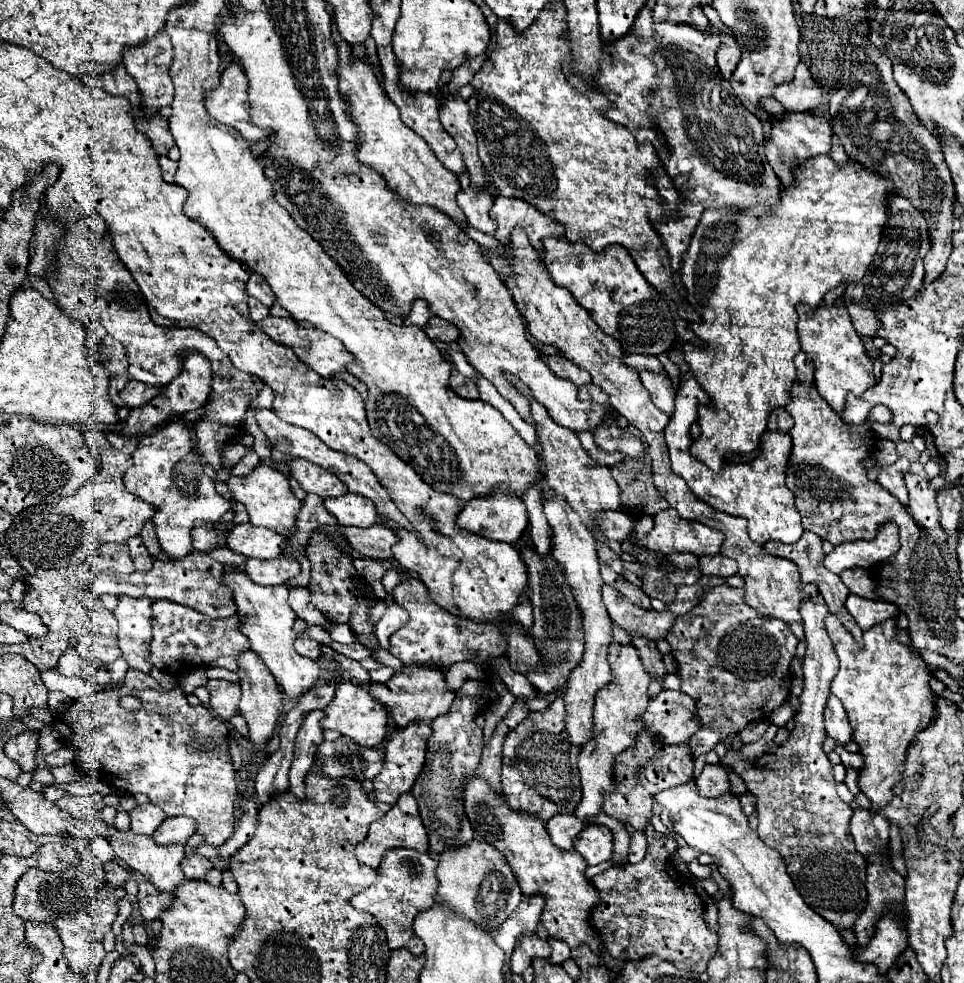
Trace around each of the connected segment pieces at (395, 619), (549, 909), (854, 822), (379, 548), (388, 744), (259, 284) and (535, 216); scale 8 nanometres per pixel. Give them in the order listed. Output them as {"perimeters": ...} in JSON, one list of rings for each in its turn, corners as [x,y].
{"perimeters":[[[[392,604],[384,612],[384,616],[380,618],[380,622],[376,624],[376,636],[378,636],[378,640],[382,644],[386,644],[388,638],[390,638],[390,634],[394,634],[396,630],[400,630],[404,622],[408,622],[408,612],[404,612],[398,604]]],[[[472,774],[472,780],[464,784],[464,810],[474,832],[506,856],[522,888],[522,894],[544,894],[546,906],[542,912],[542,924],[546,926],[548,934],[566,942],[570,948],[588,944],[592,952],[602,956],[600,936],[596,936],[596,930],[592,930],[588,918],[594,904],[598,902],[598,894],[584,876],[584,870],[588,866],[586,860],[576,850],[560,852],[548,838],[546,824],[538,816],[508,808],[504,796],[496,796],[496,790],[488,786],[488,782],[478,774]]],[[[856,808],[850,820],[850,830],[852,830],[856,850],[864,856],[870,854],[872,850],[874,852],[880,850],[880,846],[886,846],[888,828],[890,822],[882,814],[872,814],[870,810],[864,808]]],[[[374,524],[370,528],[338,528],[338,532],[354,552],[374,560],[392,558],[390,548],[398,542],[398,536],[384,524]]],[[[408,724],[408,728],[400,728],[400,732],[396,732],[396,728],[392,728],[392,732],[388,734],[388,738],[384,742],[384,766],[382,766],[380,774],[372,780],[376,800],[394,804],[404,792],[408,792],[412,788],[416,776],[422,772],[422,766],[424,766],[428,736],[432,736],[430,724]]],[[[252,276],[248,280],[248,294],[258,298],[266,308],[272,308],[274,304],[274,292],[268,288],[266,280],[262,280],[262,276]]],[[[496,196],[494,206],[490,210],[490,216],[498,222],[496,240],[502,244],[508,240],[512,228],[522,226],[532,248],[540,252],[542,238],[546,236],[564,236],[564,226],[556,224],[550,216],[544,216],[542,212],[536,212],[532,204],[524,204],[524,200]]]]}

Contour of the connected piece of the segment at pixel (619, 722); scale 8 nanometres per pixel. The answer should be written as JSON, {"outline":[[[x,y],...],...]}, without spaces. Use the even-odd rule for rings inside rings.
{"outline":[[[612,640],[612,648],[608,650],[608,662],[612,668],[612,680],[596,694],[594,704],[594,720],[596,720],[596,732],[592,734],[592,740],[584,744],[578,760],[580,780],[582,780],[582,802],[576,808],[576,816],[584,822],[588,822],[588,816],[594,816],[602,808],[602,798],[606,792],[614,790],[614,776],[612,766],[614,758],[624,750],[634,746],[636,734],[642,730],[642,714],[648,706],[648,684],[650,674],[640,662],[640,656],[636,648],[628,644],[618,644]]]}

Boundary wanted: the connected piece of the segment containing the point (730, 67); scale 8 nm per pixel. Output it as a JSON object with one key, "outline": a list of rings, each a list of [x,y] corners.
{"outline":[[[712,24],[706,28],[708,32],[712,34],[720,34],[722,36],[722,42],[720,42],[720,48],[716,52],[716,62],[718,62],[718,68],[720,68],[720,74],[724,78],[730,78],[732,72],[736,70],[736,64],[740,62],[740,48],[736,44],[736,40],[726,34],[726,32],[720,32],[718,28],[714,28]]]}

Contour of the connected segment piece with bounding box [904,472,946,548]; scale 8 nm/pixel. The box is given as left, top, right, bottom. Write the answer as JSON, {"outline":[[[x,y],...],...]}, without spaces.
{"outline":[[[912,472],[904,474],[904,484],[910,494],[908,506],[912,508],[912,518],[916,524],[926,528],[926,532],[938,542],[940,548],[946,548],[946,534],[940,526],[940,512],[936,508],[936,490],[926,478]]]}

